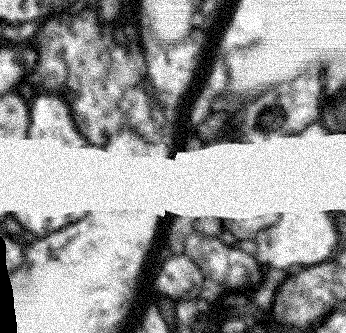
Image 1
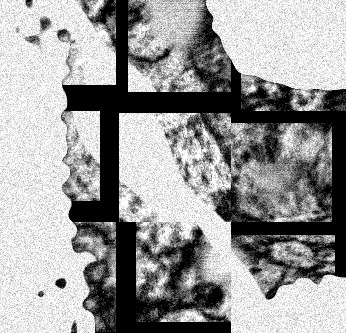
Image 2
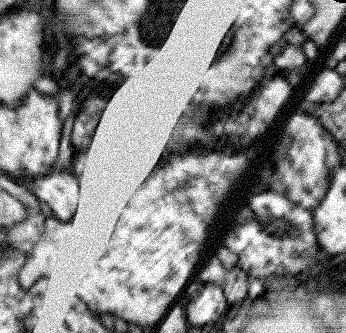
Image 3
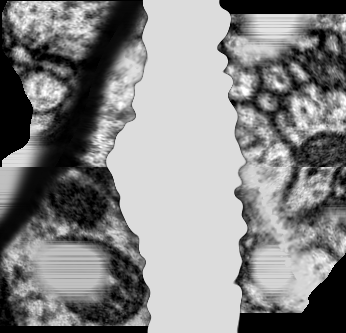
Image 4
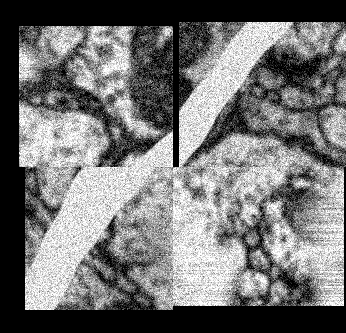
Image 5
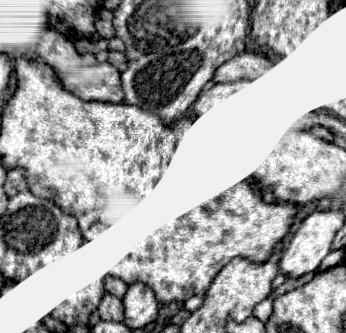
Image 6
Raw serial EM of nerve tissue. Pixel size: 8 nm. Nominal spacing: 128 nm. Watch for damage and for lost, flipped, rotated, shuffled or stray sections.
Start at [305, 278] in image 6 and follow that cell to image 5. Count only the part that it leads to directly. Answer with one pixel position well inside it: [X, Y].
[123, 282]

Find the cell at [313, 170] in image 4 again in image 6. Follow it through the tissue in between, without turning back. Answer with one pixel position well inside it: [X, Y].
[15, 183]

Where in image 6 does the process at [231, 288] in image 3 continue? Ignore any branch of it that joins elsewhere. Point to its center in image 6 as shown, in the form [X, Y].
[110, 308]

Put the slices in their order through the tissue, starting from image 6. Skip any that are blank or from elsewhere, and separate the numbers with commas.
6, 5, 4, 3, 2, 1

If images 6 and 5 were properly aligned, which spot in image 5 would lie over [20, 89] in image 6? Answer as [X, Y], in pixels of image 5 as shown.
[319, 138]

